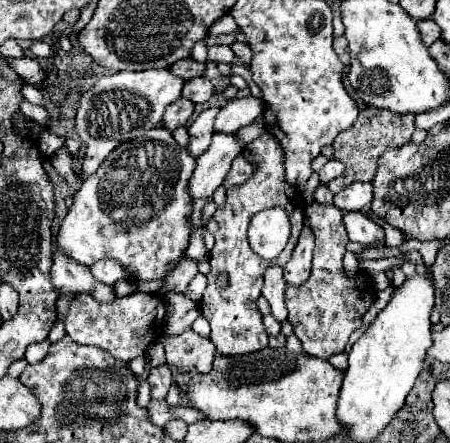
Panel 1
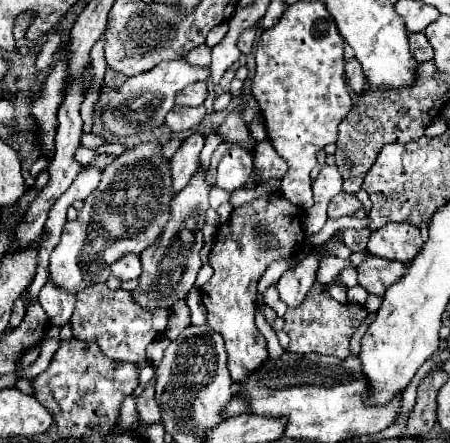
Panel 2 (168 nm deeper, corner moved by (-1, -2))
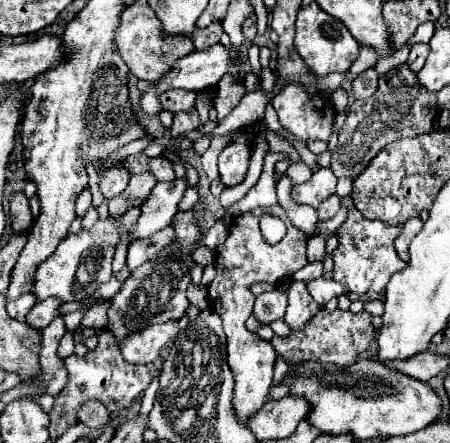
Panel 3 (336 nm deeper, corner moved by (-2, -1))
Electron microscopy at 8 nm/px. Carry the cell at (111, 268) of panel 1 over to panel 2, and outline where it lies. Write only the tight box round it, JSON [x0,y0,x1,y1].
[111,255,141,281]

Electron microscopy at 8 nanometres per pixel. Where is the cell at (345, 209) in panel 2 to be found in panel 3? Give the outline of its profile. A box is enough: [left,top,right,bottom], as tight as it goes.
[318,194,340,220]

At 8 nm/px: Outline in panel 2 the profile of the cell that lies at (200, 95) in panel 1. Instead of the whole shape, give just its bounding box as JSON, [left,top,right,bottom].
[177,81,207,107]

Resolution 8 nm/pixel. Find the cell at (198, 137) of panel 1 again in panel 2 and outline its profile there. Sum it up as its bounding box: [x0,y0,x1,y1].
[171,133,205,193]

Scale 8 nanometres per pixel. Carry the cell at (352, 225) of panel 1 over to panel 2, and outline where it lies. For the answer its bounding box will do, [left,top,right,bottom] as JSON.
[367,223,423,261]

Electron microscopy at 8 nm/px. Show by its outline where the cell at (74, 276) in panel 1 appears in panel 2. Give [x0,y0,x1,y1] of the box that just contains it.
[39,281,76,327]

